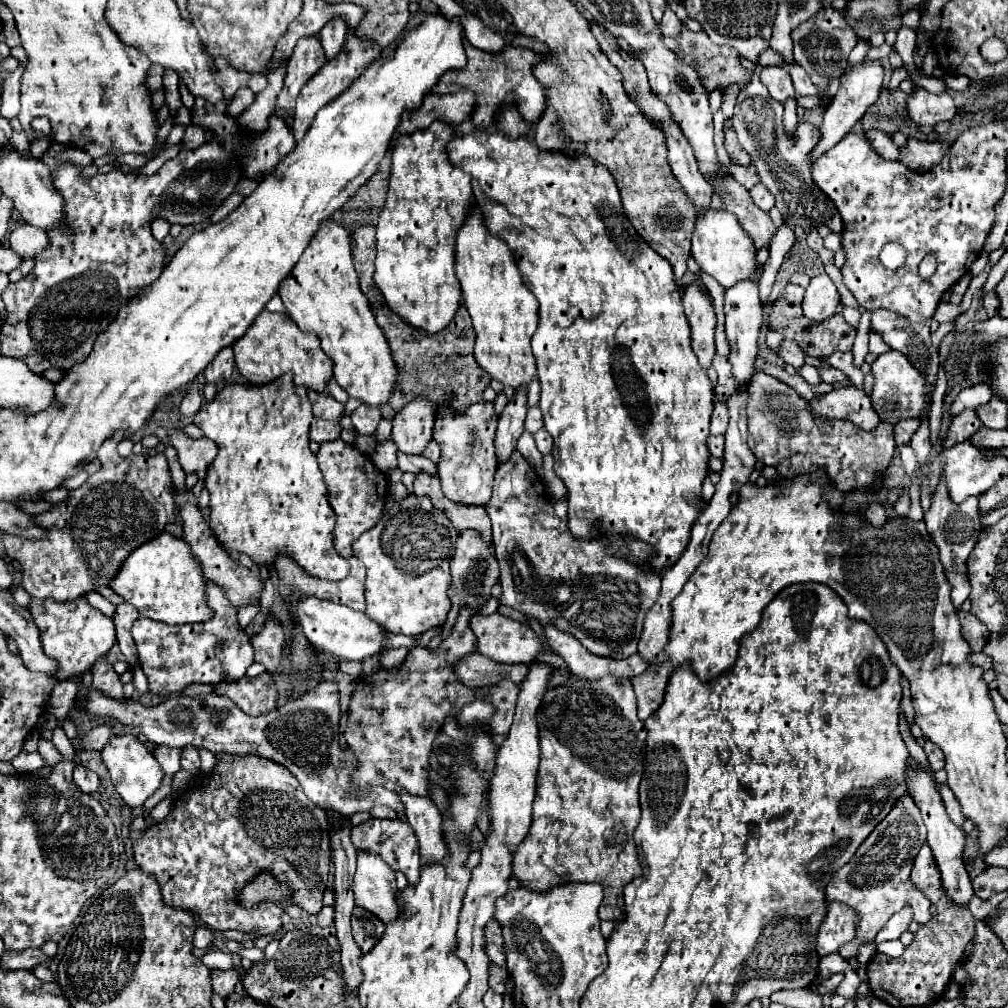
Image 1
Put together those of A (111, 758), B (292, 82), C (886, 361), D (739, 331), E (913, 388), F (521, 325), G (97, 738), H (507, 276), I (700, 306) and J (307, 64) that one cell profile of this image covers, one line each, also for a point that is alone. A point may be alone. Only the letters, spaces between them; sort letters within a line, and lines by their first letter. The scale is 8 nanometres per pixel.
A
B J
C E
D
F H
G
I

